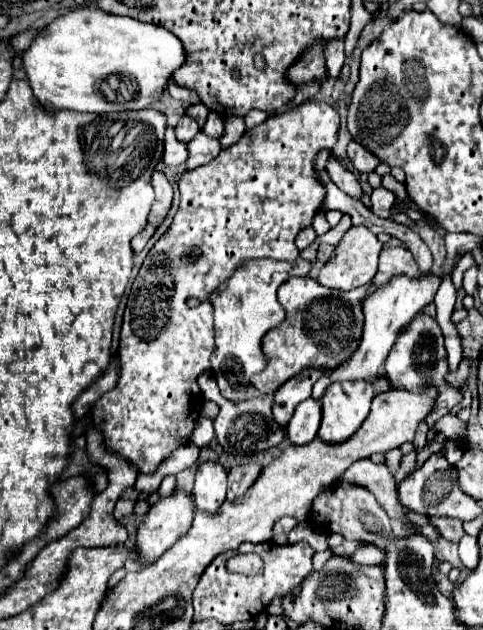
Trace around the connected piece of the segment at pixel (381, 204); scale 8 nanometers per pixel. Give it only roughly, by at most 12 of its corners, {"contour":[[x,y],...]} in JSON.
{"contour":[[375,188],[371,194],[371,212],[379,218],[401,222],[407,216],[393,216],[389,190]]}

